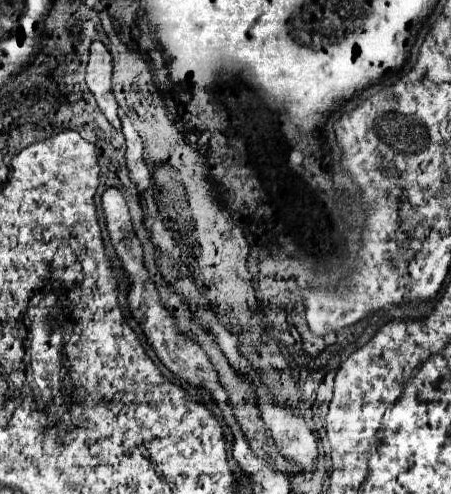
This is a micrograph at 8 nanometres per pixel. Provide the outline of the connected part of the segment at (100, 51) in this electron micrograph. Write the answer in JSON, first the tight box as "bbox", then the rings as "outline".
{"bbox":[87,42,121,128],"outline":[[[93,42],[89,50],[89,64],[87,64],[87,86],[95,96],[95,102],[105,114],[105,118],[115,128],[121,128],[121,122],[117,116],[117,102],[111,92],[111,70],[113,70],[111,54],[101,42]]]}

